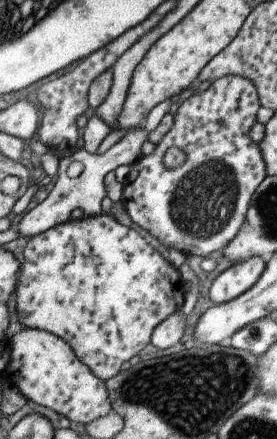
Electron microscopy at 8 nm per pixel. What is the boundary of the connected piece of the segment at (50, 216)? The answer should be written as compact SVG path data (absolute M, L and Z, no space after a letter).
M138 128L126 132L116 143L111 145L100 155L88 154L83 148L73 149L72 153L59 159L57 164L55 184L43 201L24 213L17 223L16 234L19 237L28 237L44 232L55 224L63 223L73 209L81 209L83 216L100 216L103 212L99 202L105 197L103 177L109 171L119 166L130 166L142 157L141 145L147 140L148 132Z

